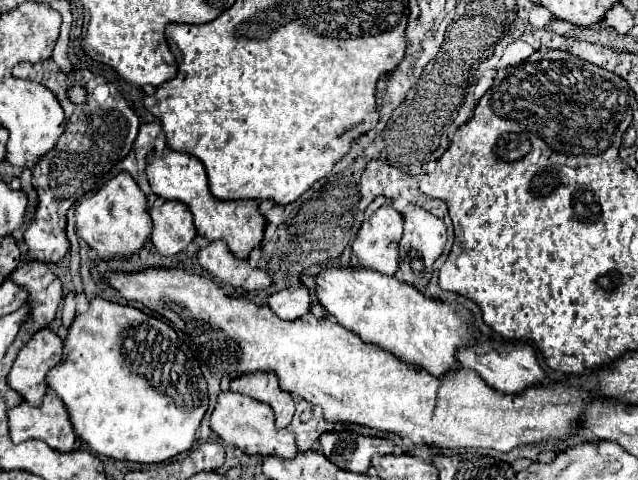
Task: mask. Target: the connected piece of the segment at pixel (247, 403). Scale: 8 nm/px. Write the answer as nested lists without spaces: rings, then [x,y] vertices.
[[[222,392],[216,404],[216,410],[210,416],[212,430],[222,438],[224,444],[238,446],[246,454],[258,456],[280,456],[284,460],[292,460],[298,454],[296,436],[290,430],[276,430],[274,426],[274,412],[266,402],[256,398],[236,394],[236,392]]]

